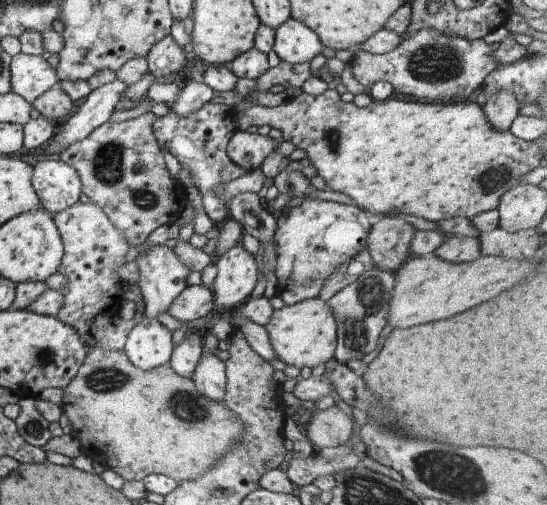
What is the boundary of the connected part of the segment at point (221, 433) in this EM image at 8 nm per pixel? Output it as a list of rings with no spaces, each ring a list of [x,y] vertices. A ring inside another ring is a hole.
[[[89,349],[79,372],[64,388],[61,405],[72,424],[73,436],[83,444],[84,454],[113,470],[125,481],[142,481],[151,473],[167,475],[180,483],[195,480],[234,449],[244,434],[245,422],[236,412],[227,408],[223,400],[214,401],[203,396],[191,377],[179,376],[169,364],[141,370],[129,360],[124,349]],[[99,430],[107,430],[109,438],[103,444],[105,448],[95,450],[95,446],[101,446],[97,442]]]

